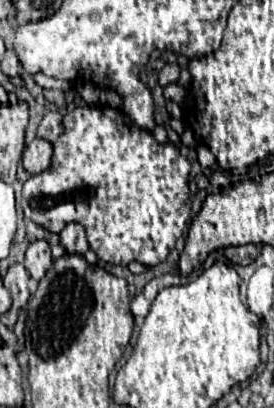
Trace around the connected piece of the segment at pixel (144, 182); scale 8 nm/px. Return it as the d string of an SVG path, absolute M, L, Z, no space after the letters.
M77 106L63 116L63 134L53 142L51 166L23 184L21 206L25 218L55 234L69 222L81 224L87 232L91 250L107 264L127 266L129 262L139 262L157 266L185 232L191 214L189 170L189 160L181 156L171 142L159 144L149 130L139 128L121 110L109 106Z

